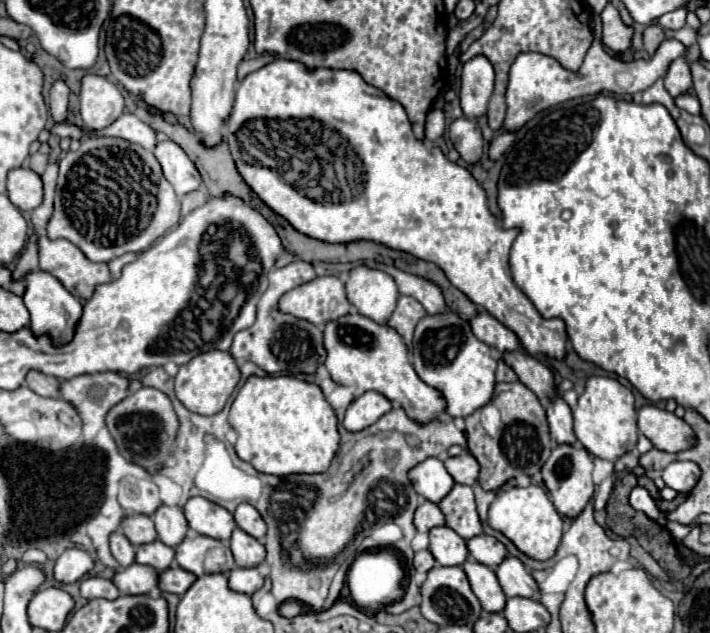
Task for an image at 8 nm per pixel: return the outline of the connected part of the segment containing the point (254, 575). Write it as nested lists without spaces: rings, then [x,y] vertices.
[[[235,567],[229,573],[229,587],[233,591],[253,595],[257,589],[261,589],[261,585],[263,585],[263,575],[259,573],[257,567],[249,567],[249,569]]]

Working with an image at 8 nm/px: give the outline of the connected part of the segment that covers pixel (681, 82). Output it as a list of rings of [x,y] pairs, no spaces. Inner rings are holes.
[[[679,57],[677,61],[673,61],[673,65],[669,65],[667,75],[665,75],[665,89],[677,97],[681,93],[687,93],[687,89],[691,87],[691,73],[689,73],[689,65],[683,57]]]

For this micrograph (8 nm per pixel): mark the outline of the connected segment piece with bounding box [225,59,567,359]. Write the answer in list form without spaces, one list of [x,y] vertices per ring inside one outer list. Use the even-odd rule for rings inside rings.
[[[275,59],[237,83],[237,99],[225,139],[245,183],[299,233],[333,243],[369,237],[369,241],[389,245],[389,249],[433,261],[475,305],[485,307],[511,329],[529,355],[541,353],[551,359],[567,355],[565,323],[541,317],[529,297],[513,283],[509,251],[517,229],[503,229],[501,221],[489,211],[483,187],[469,169],[449,161],[439,147],[427,147],[415,139],[403,105],[365,83],[359,73],[307,69],[299,61]]]

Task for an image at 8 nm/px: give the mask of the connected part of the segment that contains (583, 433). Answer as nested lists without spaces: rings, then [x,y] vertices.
[[[589,377],[585,393],[579,397],[577,409],[573,411],[575,435],[579,443],[595,457],[617,461],[621,455],[635,451],[637,445],[637,411],[633,393],[611,377]]]

